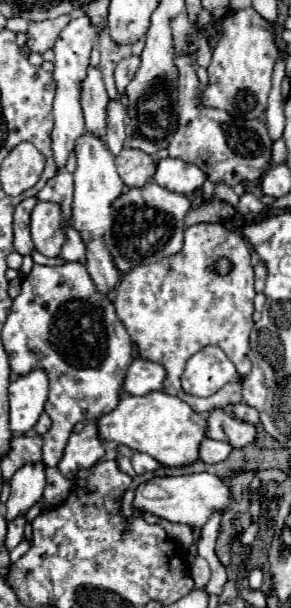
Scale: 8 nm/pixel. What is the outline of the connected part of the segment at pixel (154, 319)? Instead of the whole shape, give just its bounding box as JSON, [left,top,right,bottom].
[113,222,255,414]

